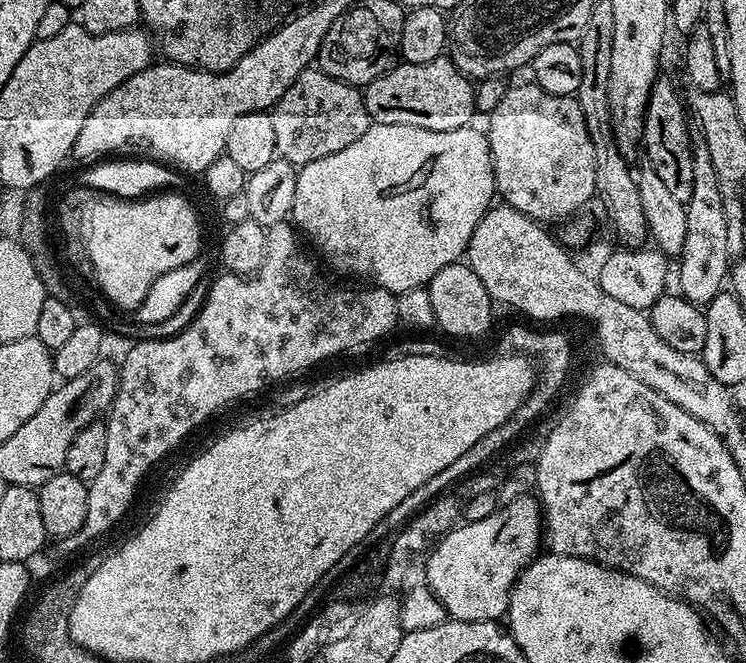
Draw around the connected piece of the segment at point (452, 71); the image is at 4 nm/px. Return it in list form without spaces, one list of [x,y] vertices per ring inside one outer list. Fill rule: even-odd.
[[[447,55],[421,64],[397,63],[390,71],[363,85],[362,95],[368,119],[373,124],[418,126],[441,132],[467,128],[473,123],[472,116],[477,115],[473,81],[463,76]]]

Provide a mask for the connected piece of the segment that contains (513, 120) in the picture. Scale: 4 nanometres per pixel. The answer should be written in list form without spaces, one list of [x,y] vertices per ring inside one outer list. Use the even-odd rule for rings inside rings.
[[[535,82],[527,83],[512,84],[498,106],[486,116],[486,135],[494,166],[496,191],[507,207],[526,214],[534,221],[563,222],[577,215],[583,209],[580,207],[595,197],[594,146],[586,130],[586,118],[582,118],[582,106],[578,106],[575,96],[550,94]]]

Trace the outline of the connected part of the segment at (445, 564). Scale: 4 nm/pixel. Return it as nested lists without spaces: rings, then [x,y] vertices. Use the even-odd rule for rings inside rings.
[[[535,495],[522,496],[516,498],[514,502],[505,508],[497,508],[494,514],[490,514],[490,518],[482,518],[482,522],[470,522],[469,524],[461,523],[460,528],[456,528],[453,532],[445,531],[440,537],[438,543],[427,553],[428,558],[428,579],[426,584],[431,588],[437,599],[440,600],[445,608],[447,615],[454,620],[495,620],[499,621],[501,617],[508,611],[508,600],[512,596],[512,588],[516,584],[518,577],[524,573],[524,569],[536,559],[542,548],[542,509],[540,501]]]

